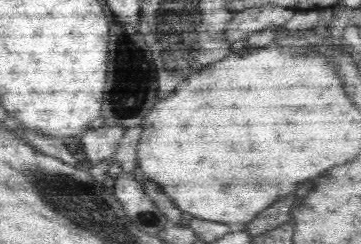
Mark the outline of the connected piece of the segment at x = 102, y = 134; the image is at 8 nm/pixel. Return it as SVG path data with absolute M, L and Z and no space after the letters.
M102 126L92 132L82 134L82 148L88 162L92 165L100 164L112 157L116 144L122 138L124 130L120 127Z

